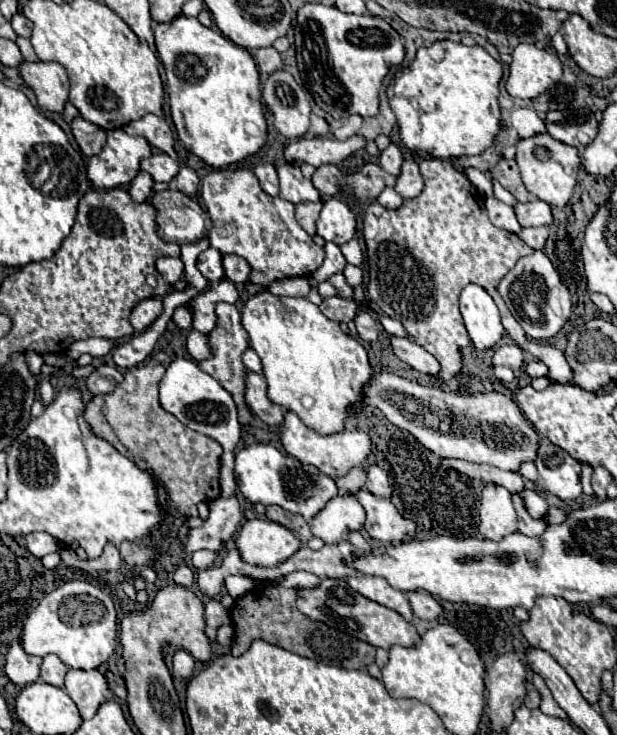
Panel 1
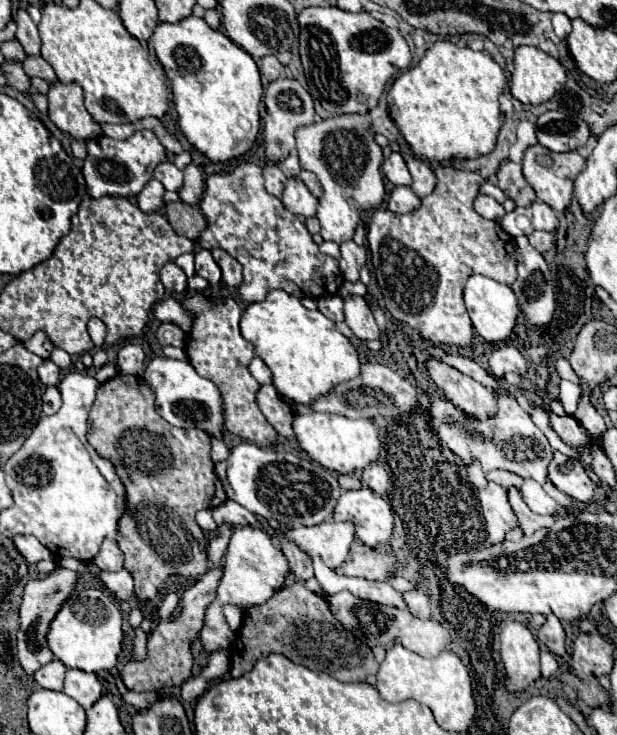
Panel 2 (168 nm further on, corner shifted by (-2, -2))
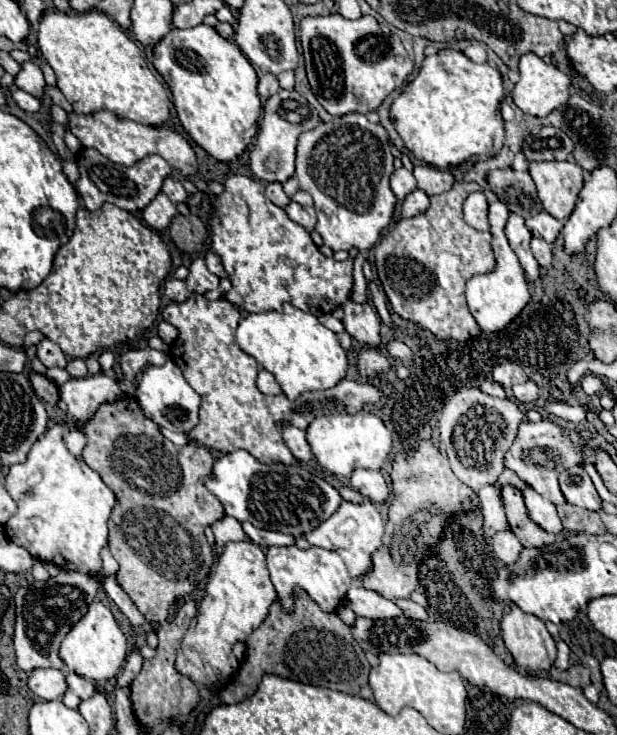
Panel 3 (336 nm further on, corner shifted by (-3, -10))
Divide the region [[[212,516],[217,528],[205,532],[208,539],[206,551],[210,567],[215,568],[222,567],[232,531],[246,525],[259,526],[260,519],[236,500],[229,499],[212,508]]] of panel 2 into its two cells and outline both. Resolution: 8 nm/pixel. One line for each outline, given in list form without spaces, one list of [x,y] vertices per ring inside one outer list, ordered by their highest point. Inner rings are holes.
[[[225,499],[223,504],[212,508],[212,516],[215,523],[217,523],[217,528],[205,532],[208,541],[217,538],[220,534],[220,528],[222,527],[230,527],[230,529],[234,530],[246,525],[259,526],[260,522],[260,519],[256,517],[256,515],[246,510],[246,508],[238,504],[236,500],[229,499]]]
[[[222,527],[220,528],[219,536],[213,540],[208,541],[206,551],[210,567],[222,567],[222,561],[224,561],[232,531],[233,530],[230,529],[230,527]]]

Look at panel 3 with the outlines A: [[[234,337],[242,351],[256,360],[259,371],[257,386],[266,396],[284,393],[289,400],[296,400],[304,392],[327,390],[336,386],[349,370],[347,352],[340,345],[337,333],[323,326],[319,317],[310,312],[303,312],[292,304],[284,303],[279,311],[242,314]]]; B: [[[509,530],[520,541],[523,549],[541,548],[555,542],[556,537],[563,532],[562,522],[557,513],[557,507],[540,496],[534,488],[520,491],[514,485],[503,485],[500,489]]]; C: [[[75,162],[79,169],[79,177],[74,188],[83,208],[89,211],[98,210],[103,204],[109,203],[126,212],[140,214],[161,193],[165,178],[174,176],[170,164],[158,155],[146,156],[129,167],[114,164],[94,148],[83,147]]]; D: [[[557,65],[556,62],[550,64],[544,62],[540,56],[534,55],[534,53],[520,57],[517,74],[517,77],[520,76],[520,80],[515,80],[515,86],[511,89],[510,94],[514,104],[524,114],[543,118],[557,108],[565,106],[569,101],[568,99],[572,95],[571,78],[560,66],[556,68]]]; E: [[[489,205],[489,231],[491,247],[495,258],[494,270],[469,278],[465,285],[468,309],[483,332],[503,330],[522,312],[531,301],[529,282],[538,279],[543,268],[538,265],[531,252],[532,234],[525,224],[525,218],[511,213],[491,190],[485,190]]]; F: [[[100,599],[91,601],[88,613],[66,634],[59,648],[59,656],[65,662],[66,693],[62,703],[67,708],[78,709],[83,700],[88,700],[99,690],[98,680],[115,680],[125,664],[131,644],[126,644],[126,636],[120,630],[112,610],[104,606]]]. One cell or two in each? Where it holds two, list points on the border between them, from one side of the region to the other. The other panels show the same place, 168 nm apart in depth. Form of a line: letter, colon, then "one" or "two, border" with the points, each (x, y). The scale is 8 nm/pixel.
A: two, border (258, 368), (265, 368), (275, 378), (282, 392)
B: two, border (522, 491), (523, 501), (529, 515), (542, 528), (557, 536)
C: one
D: one
E: two, border (510, 212), (504, 227), (504, 235), (523, 269), (525, 278), (529, 281)
F: two, border (66, 670), (74, 671), (97, 684)

